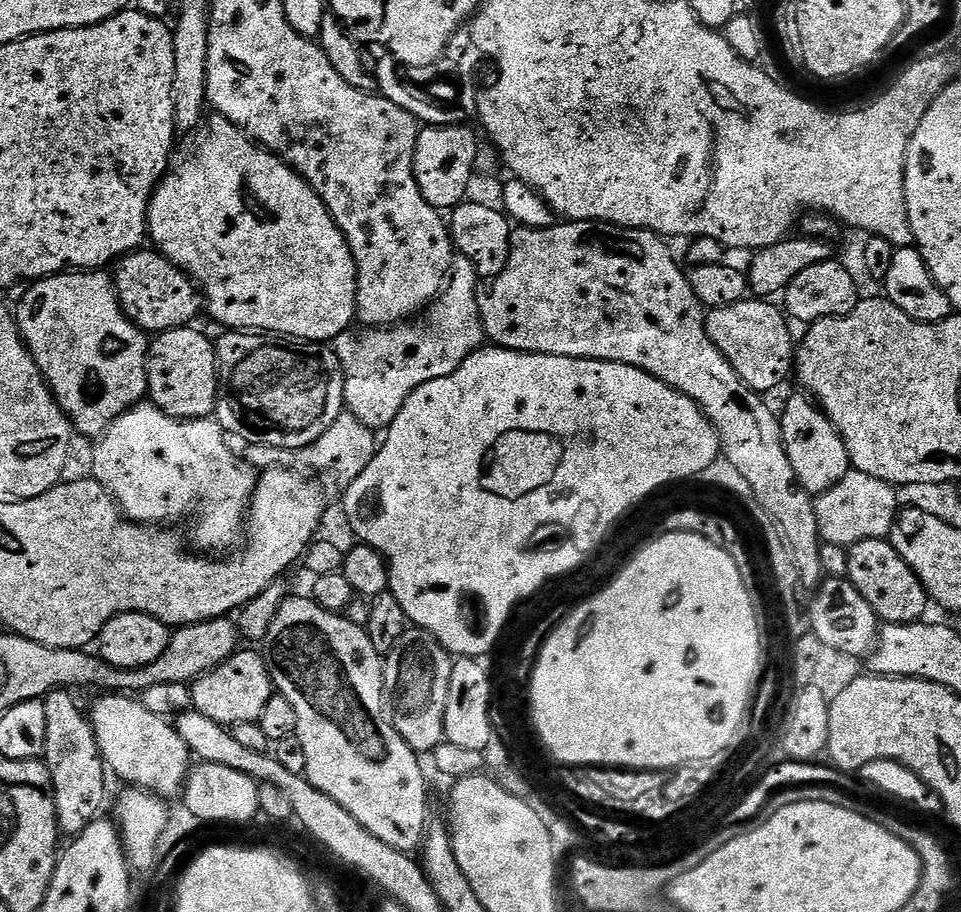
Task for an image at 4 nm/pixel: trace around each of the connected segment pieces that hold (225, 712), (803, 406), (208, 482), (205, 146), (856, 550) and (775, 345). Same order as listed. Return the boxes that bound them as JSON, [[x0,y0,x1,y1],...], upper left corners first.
[[191,648,274,726],[779,395,850,498],[90,402,258,554],[148,115,356,342],[846,539,930,624],[706,298,794,394]]

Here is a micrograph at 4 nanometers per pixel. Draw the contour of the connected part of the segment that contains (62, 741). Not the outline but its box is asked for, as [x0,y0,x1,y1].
[43,690,106,838]

